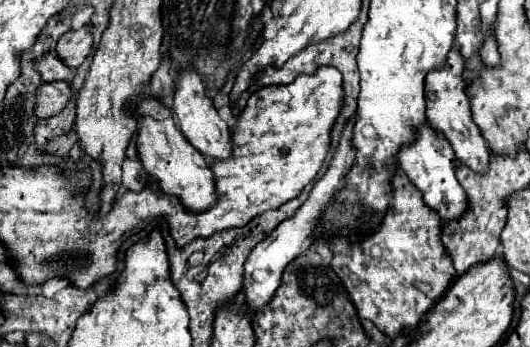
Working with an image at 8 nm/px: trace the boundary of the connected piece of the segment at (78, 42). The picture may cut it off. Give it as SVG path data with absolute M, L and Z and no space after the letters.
M86 25L82 29L78 29L78 31L64 33L60 37L58 45L56 45L56 53L58 53L58 57L62 57L66 61L66 65L76 69L90 55L92 47L94 47L92 27Z

